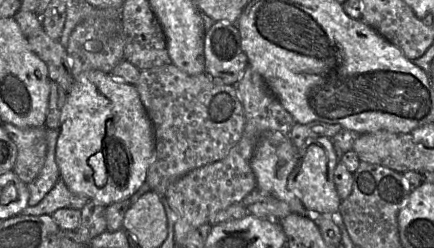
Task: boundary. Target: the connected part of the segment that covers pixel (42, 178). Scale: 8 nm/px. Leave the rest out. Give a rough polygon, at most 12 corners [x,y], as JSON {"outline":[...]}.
{"outline":[[60,129],[46,131],[47,153],[27,185],[28,206],[40,203],[60,179],[56,145]]}

